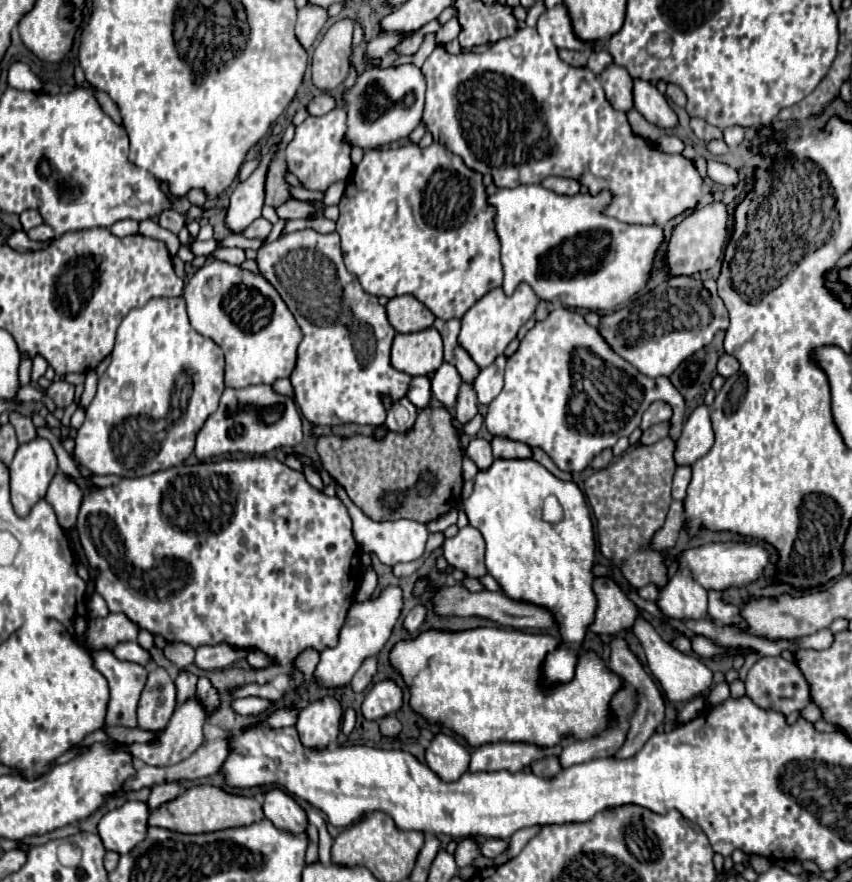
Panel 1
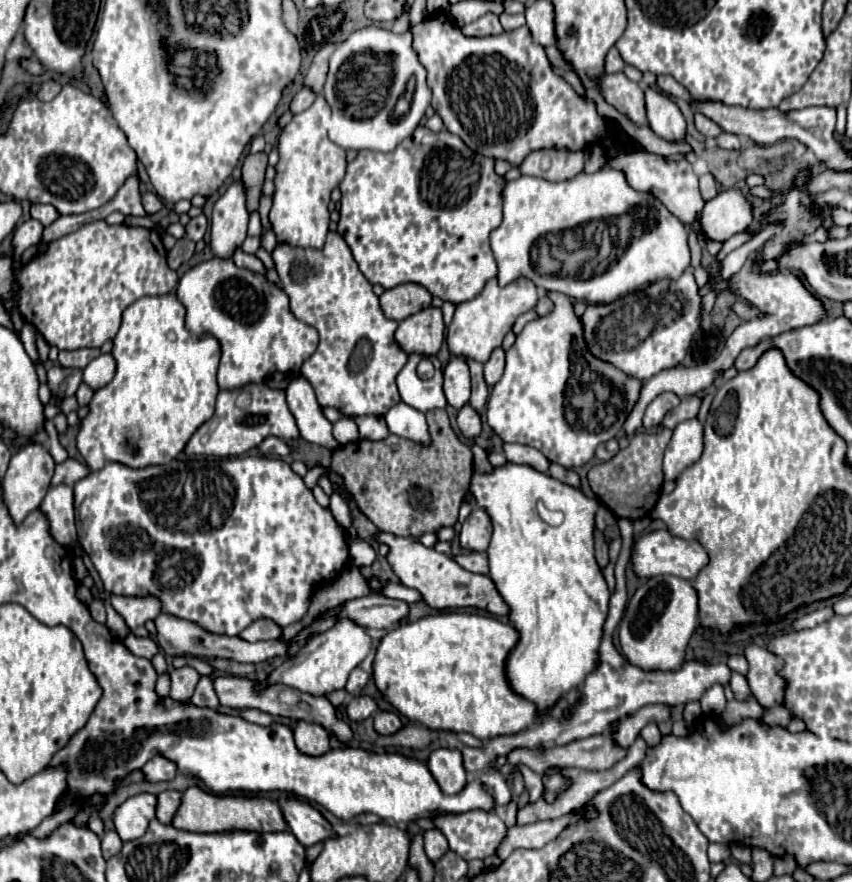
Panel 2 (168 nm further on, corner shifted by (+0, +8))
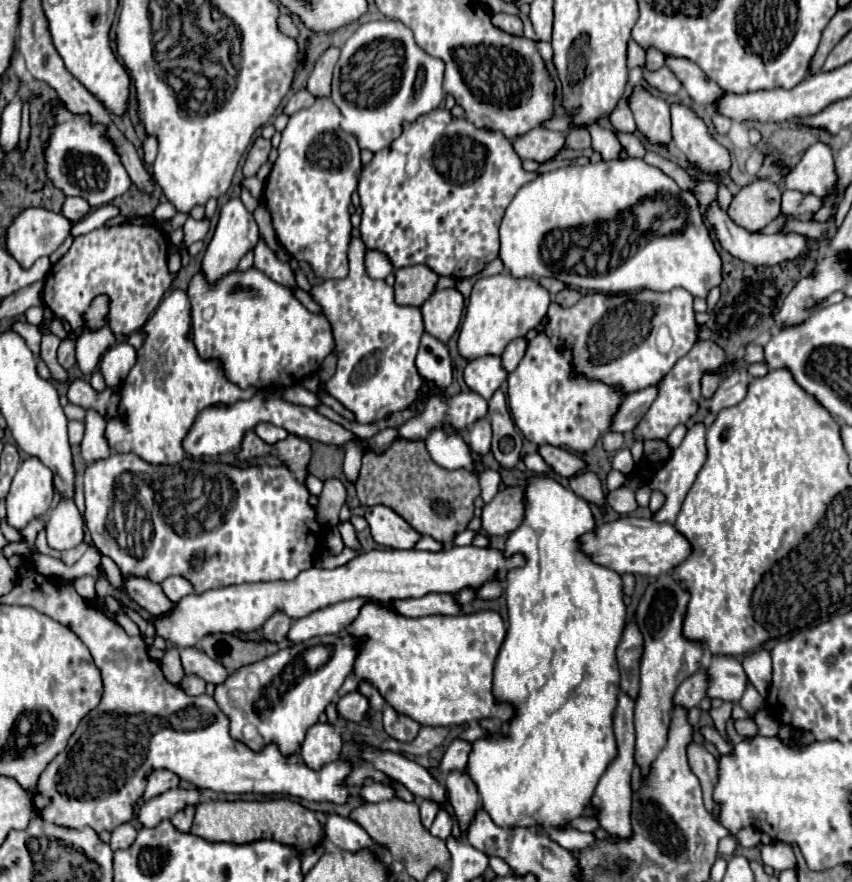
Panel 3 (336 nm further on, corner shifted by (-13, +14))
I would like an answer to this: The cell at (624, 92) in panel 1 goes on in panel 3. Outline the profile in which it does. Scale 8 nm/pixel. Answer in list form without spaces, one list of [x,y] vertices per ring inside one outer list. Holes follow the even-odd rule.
[[[634,86],[628,96],[628,104],[640,134],[654,144],[670,142],[670,106],[664,98],[650,94],[642,86]]]

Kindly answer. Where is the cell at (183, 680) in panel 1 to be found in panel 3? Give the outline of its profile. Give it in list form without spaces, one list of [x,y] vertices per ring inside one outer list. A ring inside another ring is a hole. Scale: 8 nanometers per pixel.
[[[186,674],[180,682],[180,688],[190,694],[190,696],[200,696],[206,692],[206,682],[200,678],[200,676],[194,676],[194,674]]]

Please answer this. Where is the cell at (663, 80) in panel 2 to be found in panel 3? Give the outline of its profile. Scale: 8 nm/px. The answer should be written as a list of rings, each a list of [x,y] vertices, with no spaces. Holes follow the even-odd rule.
[[[664,66],[656,72],[648,72],[646,78],[654,88],[658,88],[662,92],[668,92],[668,94],[678,94],[678,90],[682,88],[682,82],[674,76],[674,72],[668,66]]]

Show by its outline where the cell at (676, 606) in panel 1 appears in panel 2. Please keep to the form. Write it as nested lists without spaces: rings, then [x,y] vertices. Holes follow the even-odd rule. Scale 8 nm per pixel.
[[[655,576],[629,598],[619,624],[619,642],[625,658],[641,670],[677,672],[685,662],[687,644],[697,630],[697,592],[689,580]]]

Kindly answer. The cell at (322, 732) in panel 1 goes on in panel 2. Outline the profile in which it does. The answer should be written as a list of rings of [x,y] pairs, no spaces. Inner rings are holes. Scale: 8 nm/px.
[[[301,720],[293,728],[293,736],[295,736],[297,750],[301,754],[321,756],[321,754],[331,750],[331,746],[329,746],[329,732],[325,728],[321,728],[319,724],[311,724],[311,722],[303,722]]]

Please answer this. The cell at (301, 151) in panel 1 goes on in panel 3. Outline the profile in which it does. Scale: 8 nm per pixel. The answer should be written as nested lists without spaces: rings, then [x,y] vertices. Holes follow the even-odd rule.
[[[316,98],[310,108],[290,116],[288,126],[282,132],[278,146],[278,160],[266,184],[266,206],[272,212],[272,222],[280,244],[300,262],[308,262],[318,278],[344,278],[348,272],[348,242],[350,242],[350,196],[356,190],[360,178],[360,148],[348,132],[340,128],[342,114],[332,98]]]

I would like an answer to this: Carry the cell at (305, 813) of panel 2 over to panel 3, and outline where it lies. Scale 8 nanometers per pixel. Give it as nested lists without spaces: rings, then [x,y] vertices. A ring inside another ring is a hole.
[[[326,814],[322,820],[322,830],[324,838],[334,842],[342,850],[356,852],[358,848],[374,848],[374,852],[382,856],[382,848],[376,842],[372,842],[366,830],[350,818],[342,818],[338,814]]]

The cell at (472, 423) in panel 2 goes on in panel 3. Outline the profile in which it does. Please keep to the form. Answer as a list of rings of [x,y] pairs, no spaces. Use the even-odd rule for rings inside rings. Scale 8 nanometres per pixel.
[[[480,418],[474,422],[474,426],[468,432],[468,440],[470,440],[470,448],[476,454],[486,454],[490,450],[490,440],[492,440],[492,426],[488,418]]]

